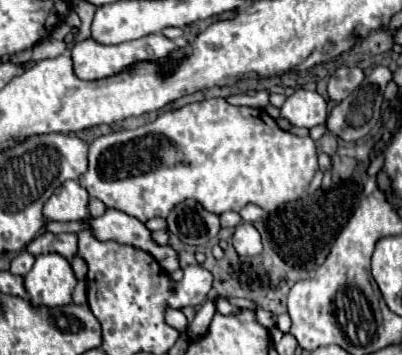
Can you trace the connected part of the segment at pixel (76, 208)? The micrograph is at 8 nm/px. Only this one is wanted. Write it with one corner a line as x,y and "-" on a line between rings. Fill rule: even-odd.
65,181
45,203
43,215
49,221
81,221
89,213
89,193
77,181

